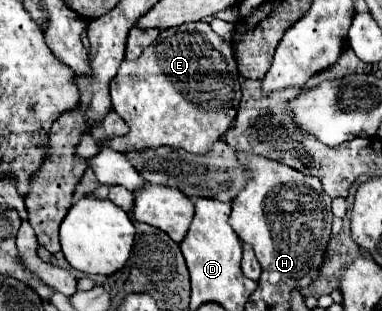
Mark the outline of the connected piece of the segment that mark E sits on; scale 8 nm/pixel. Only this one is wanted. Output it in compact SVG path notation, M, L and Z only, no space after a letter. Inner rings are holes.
M205 21L169 27L159 33L159 41L151 43L139 59L123 61L111 81L113 111L129 125L129 133L103 141L85 133L75 147L75 155L87 159L103 147L127 151L129 147L145 149L159 145L205 153L235 121L239 101L241 85L231 43L219 37Z

